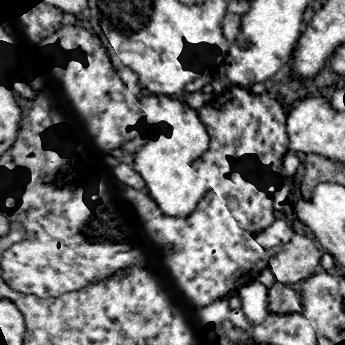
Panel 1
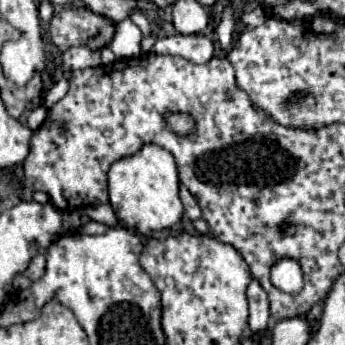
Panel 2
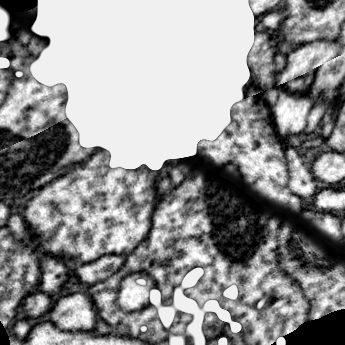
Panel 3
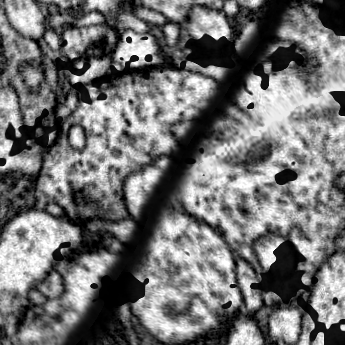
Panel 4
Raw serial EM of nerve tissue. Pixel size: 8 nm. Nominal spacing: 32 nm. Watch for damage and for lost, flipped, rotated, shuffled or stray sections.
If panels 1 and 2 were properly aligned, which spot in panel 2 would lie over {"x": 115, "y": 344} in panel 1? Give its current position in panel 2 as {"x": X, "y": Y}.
{"x": 327, "y": 55}

